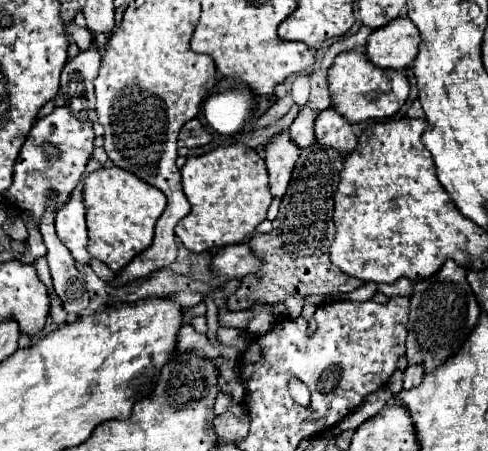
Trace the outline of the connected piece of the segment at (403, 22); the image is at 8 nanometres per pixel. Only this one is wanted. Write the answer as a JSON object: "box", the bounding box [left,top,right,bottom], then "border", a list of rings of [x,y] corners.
{"box":[365,18,419,70],"border":[[[395,18],[371,32],[365,56],[379,68],[405,70],[413,64],[415,44],[419,44],[419,32],[411,20]]]}

